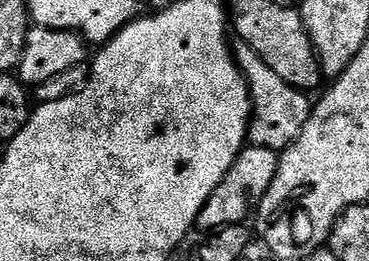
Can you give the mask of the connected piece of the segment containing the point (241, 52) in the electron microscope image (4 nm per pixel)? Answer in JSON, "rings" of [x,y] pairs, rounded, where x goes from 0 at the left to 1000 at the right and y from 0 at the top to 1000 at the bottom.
{"rings":[[[634,146],[626,165],[631,188],[631,230],[664,284],[664,307],[675,330],[675,364],[686,379],[686,452],[675,460],[672,544],[691,563],[721,563],[753,586],[789,559],[821,510],[821,479],[832,479],[837,429],[843,421],[843,379],[824,349],[808,333],[778,326],[669,157]]]}

